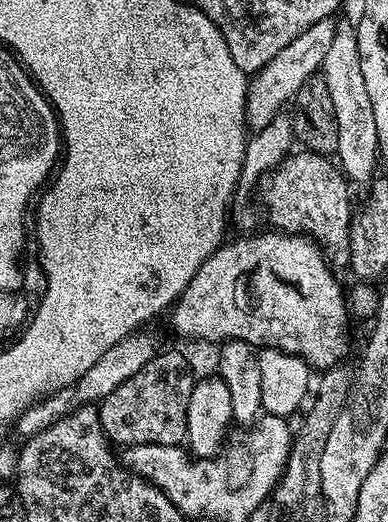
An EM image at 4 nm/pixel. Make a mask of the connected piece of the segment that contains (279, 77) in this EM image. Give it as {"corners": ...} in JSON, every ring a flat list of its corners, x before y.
{"corners":[[328,18,321,22,313,22,305,34,297,34,273,62,269,62,260,70,250,77,247,85,247,123,248,129,264,128,273,122,273,118,284,111,285,104,290,105,295,99,297,90,310,76,316,75,322,69,325,62,325,53,329,50,330,43,333,42,336,21]]}

